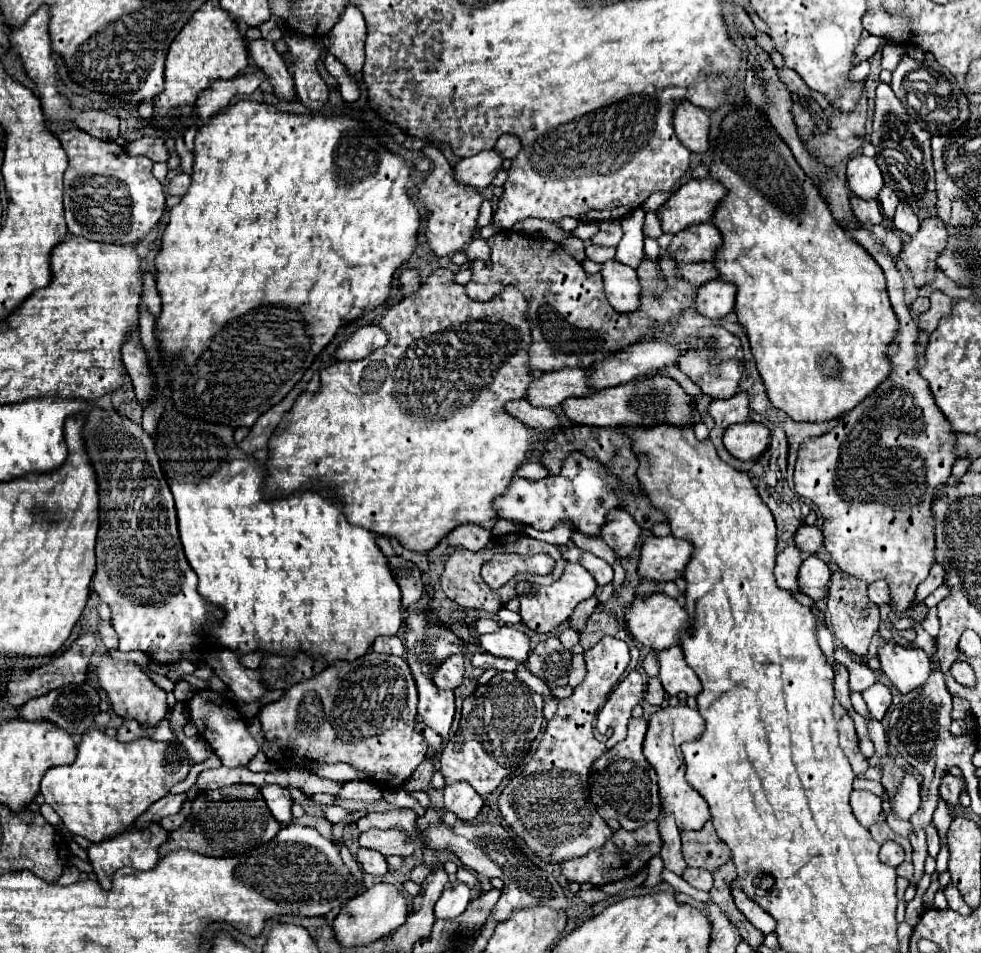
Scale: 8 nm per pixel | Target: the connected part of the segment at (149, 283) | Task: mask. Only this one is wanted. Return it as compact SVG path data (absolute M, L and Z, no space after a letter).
M146 270L144 272L144 292L142 292L142 302L144 306L150 310L150 314L154 318L160 316L162 312L162 304L160 304L160 294L156 290L156 282L154 282L154 276Z

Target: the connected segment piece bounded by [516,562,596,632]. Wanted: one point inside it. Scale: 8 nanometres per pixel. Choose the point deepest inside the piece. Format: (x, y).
(542, 607)

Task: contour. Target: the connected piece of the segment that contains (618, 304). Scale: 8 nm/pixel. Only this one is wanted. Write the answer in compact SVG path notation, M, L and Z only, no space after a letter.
M608 260L602 264L600 274L604 278L606 298L612 304L612 308L620 312L636 310L640 298L640 284L638 284L636 270L624 266L622 262Z

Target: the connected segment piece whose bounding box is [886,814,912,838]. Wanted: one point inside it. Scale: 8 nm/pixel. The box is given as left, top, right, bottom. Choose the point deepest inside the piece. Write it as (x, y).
(903, 828)

